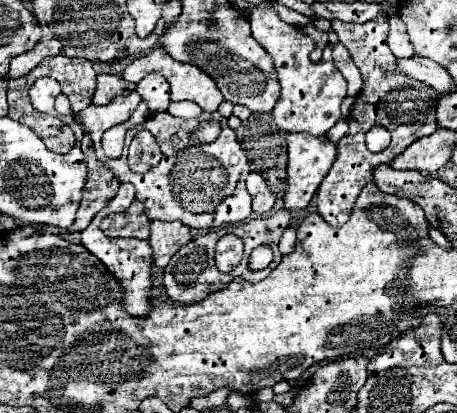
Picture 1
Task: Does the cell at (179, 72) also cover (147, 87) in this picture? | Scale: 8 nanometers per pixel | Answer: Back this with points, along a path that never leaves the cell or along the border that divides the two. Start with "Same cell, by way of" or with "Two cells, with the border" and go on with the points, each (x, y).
Two cells, with the border (136, 85), (148, 74), (157, 72), (168, 81), (171, 90), (171, 100)

